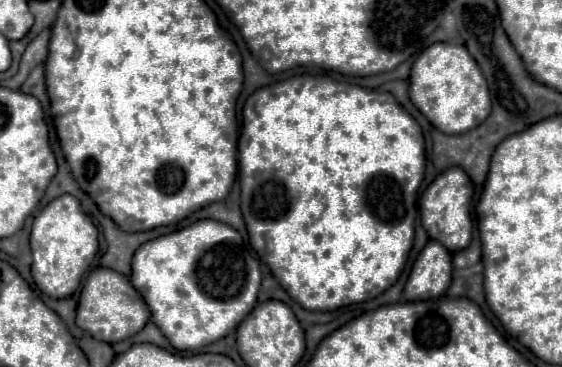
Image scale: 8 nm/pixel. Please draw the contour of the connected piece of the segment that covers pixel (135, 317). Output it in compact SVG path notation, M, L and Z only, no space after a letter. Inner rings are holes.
M98 267L88 275L80 293L80 303L76 313L76 325L80 329L88 331L94 339L100 339L106 343L118 343L142 331L148 319L150 319L150 311L142 295L132 287L126 275L106 267Z

